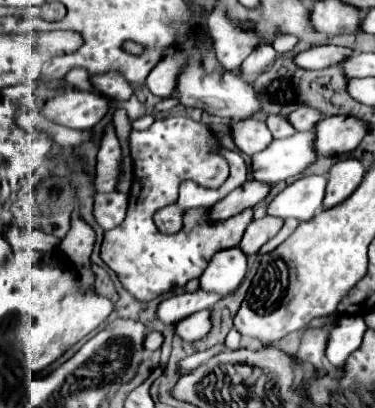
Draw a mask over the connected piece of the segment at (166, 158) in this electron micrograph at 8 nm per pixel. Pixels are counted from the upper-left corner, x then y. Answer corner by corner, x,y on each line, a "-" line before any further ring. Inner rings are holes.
189,117
157,119
147,131
131,133
133,183
129,191
127,217
121,225
105,233
101,259
119,275
119,281
135,299
151,301
161,293
185,287
189,279
203,273
211,255
239,245
247,225
253,221
253,209
247,209
223,223
207,223
207,209
189,209
183,213
183,227
175,235
163,235
155,227
155,211
177,201
179,183
183,179
211,179
211,165
227,165
223,157
209,151
215,145
219,147
219,141
207,125
195,123
-
189,159
201,161
199,167
189,165

